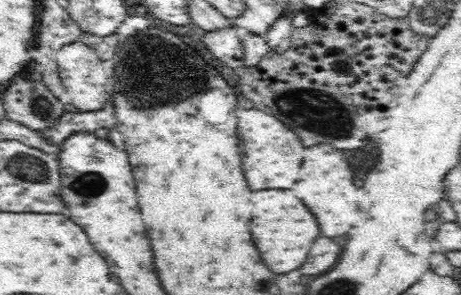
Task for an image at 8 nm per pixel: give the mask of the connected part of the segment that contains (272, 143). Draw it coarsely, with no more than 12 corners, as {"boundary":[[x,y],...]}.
{"boundary":[[239,107],[247,188],[289,188],[303,148],[272,115]]}

